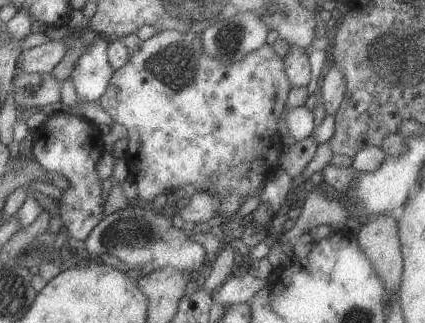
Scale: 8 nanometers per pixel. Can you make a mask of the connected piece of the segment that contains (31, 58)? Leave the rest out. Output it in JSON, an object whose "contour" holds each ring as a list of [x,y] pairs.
{"contour":[[[60,39],[23,49],[16,60],[16,68],[26,73],[51,73],[55,65],[66,55],[66,46]]]}

